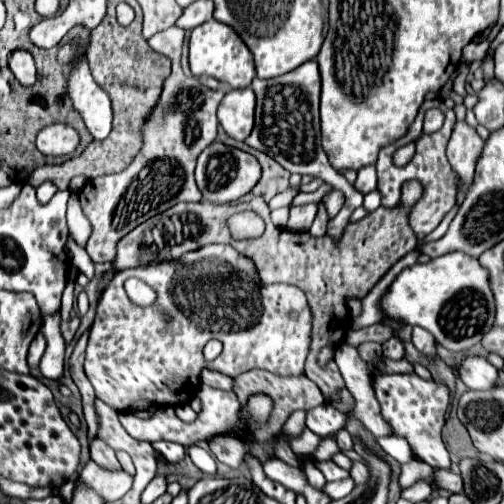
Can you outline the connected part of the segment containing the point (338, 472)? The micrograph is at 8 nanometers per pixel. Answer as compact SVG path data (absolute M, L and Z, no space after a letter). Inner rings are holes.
M327 460L327 462L319 462L317 468L323 472L323 476L325 476L327 480L345 480L345 478L349 478L349 472L343 470L343 468L339 468L339 466L333 464L331 460Z

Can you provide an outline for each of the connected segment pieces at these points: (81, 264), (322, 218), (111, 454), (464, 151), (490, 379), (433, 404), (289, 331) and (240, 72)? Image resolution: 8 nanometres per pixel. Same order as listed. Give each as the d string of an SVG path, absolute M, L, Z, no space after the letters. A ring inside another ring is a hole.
M69 238L69 242L67 242L67 254L71 256L71 264L77 266L89 280L95 278L95 264L93 264L93 260L89 258L89 254L81 246L77 246L73 242L73 238Z
M319 202L319 210L317 210L317 218L315 218L315 222L313 222L313 226L311 226L311 234L313 236L321 236L321 234L325 234L325 230L327 230L327 222L329 222L329 216L327 216L327 210L325 210L325 204L323 202Z
M99 438L91 442L91 460L101 468L121 470L121 464L119 464L119 460L115 456L115 450L109 444L105 444L103 440L99 440Z
M457 122L447 144L447 158L459 176L463 192L471 184L471 176L475 174L475 160L479 158L481 148L483 140L479 138L477 130L471 128L467 122Z
M467 354L459 362L459 378L469 390L487 390L495 386L497 368L483 354Z
M415 372L411 374L373 374L373 388L375 388L377 400L381 402L383 418L393 426L395 436L405 436L409 440L409 446L429 466L449 469L450 455L445 444L441 442L441 428L445 424L445 412L451 400L449 390L433 380L425 382ZM407 394L421 394L421 396L409 398Z
M211 244L175 260L175 324L163 324L163 312L171 312L171 300L167 300L167 296L159 296L157 292L155 304L147 308L135 306L129 300L123 284L131 276L143 280L139 266L117 270L111 278L111 284L101 294L97 316L89 330L85 358L85 372L91 384L95 384L97 398L117 412L127 412L129 406L141 398L151 400L157 406L187 404L197 392L197 382L201 384L199 374L203 368L211 368L227 376L239 376L253 368L263 368L277 376L303 374L303 364L311 344L311 308L303 290L289 284L261 284L255 264L251 260L245 260L245 256L235 248L227 244ZM211 338L223 342L223 352L213 362L207 362L203 358L203 346Z
M209 20L201 24L199 28L191 30L189 36L189 68L193 76L213 76L219 82L227 82L231 88L247 88L251 86L251 80L255 78L253 68L253 56L249 48L243 44L243 40L231 30L227 24Z

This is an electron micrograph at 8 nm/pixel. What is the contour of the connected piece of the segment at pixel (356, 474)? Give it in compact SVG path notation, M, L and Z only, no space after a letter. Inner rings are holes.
M353 461L352 468L350 469L350 477L355 482L362 482L365 484L369 480L369 471L368 468L359 461Z

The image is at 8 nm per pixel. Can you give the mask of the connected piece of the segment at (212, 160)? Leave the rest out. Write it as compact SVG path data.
M221 142L209 144L209 148L197 158L197 168L195 168L197 186L203 194L203 198L209 202L215 202L215 204L239 200L257 184L259 178L261 178L261 166L251 154L225 146Z

